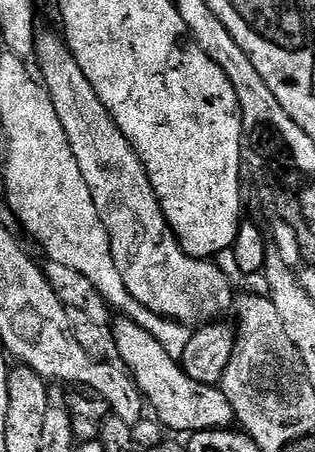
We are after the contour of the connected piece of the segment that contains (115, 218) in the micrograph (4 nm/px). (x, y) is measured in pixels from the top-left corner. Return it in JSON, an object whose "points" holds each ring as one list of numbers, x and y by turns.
{"points":[[39,32,34,39,34,57,38,61,37,72,46,86,52,99,52,107,56,107,56,115,64,126,64,135,68,135,68,143,72,147,72,155,76,155,76,163,80,163,80,171,84,175,84,183,88,183,88,191,92,191,92,203,96,203,96,211,108,231,108,239,112,243,112,257,116,259,116,267,124,278,124,287,148,311,166,318,167,321,179,321,181,325,191,327,213,322,230,305,234,293,230,290,231,278,224,275,221,264,210,259,193,257,182,250,182,244,172,231,160,203,156,199,156,191,148,179,148,171,136,155,132,143,116,127,116,119,100,103,100,95,88,83,84,71,80,71,80,63,76,63,69,45,61,36,54,33]]}

